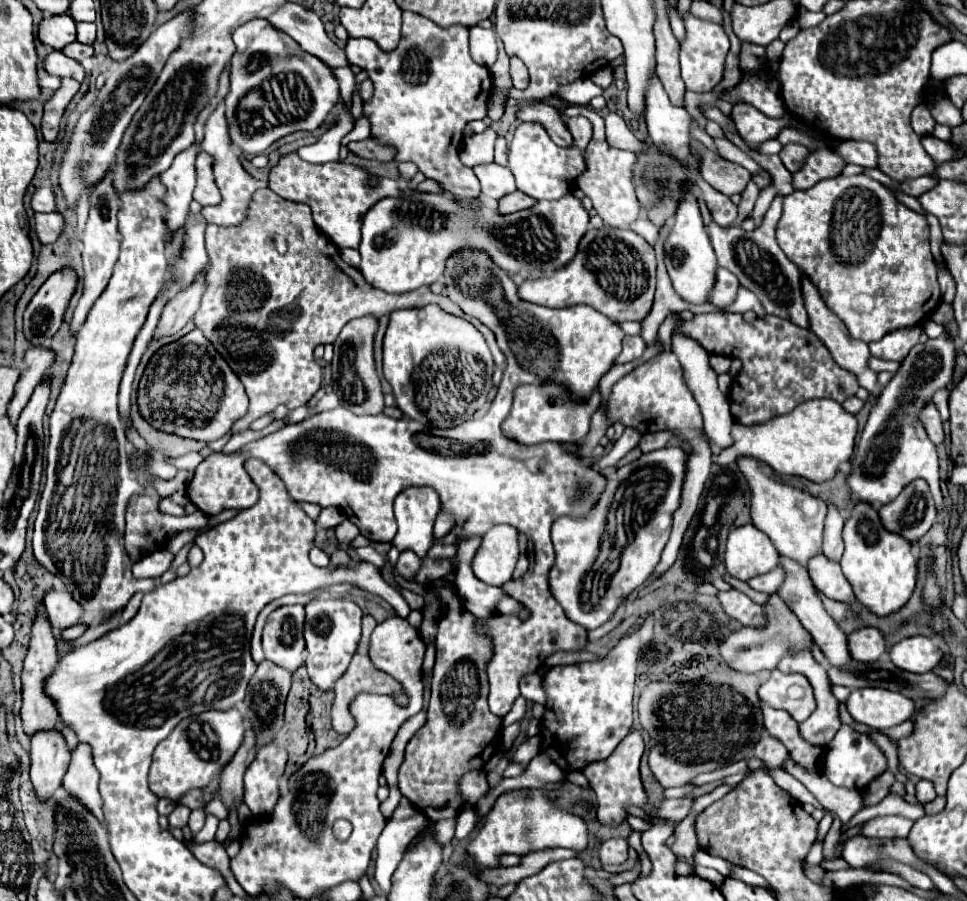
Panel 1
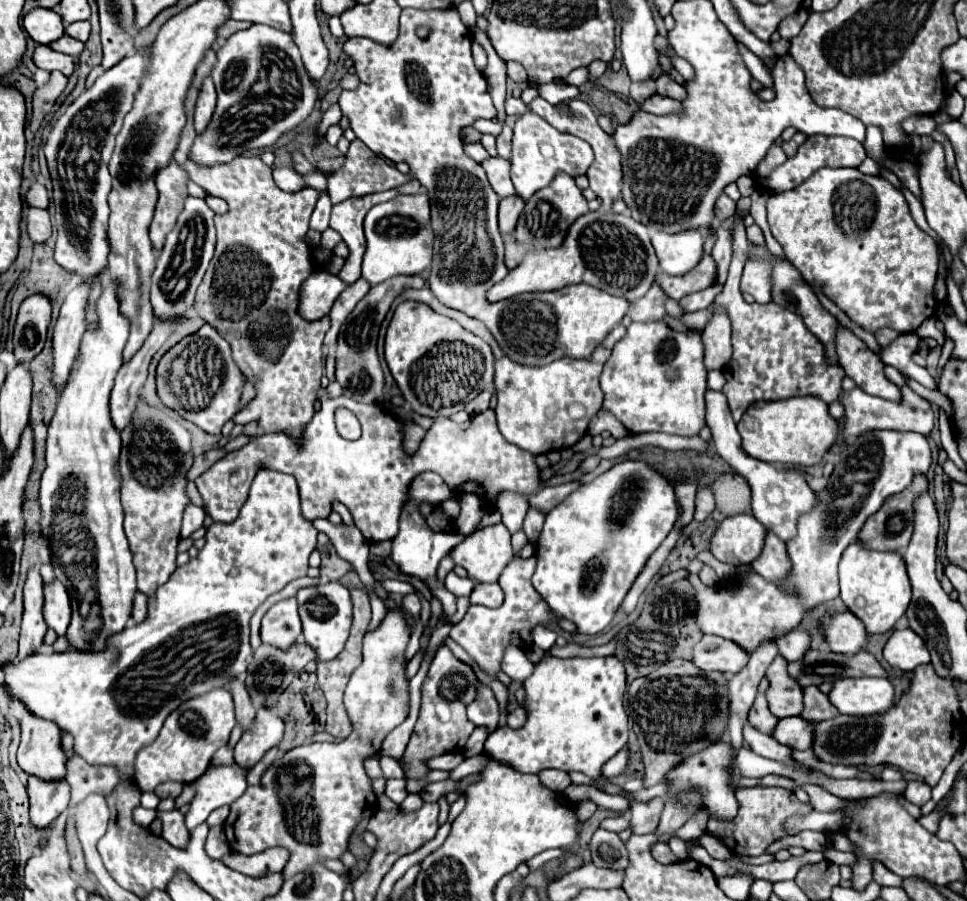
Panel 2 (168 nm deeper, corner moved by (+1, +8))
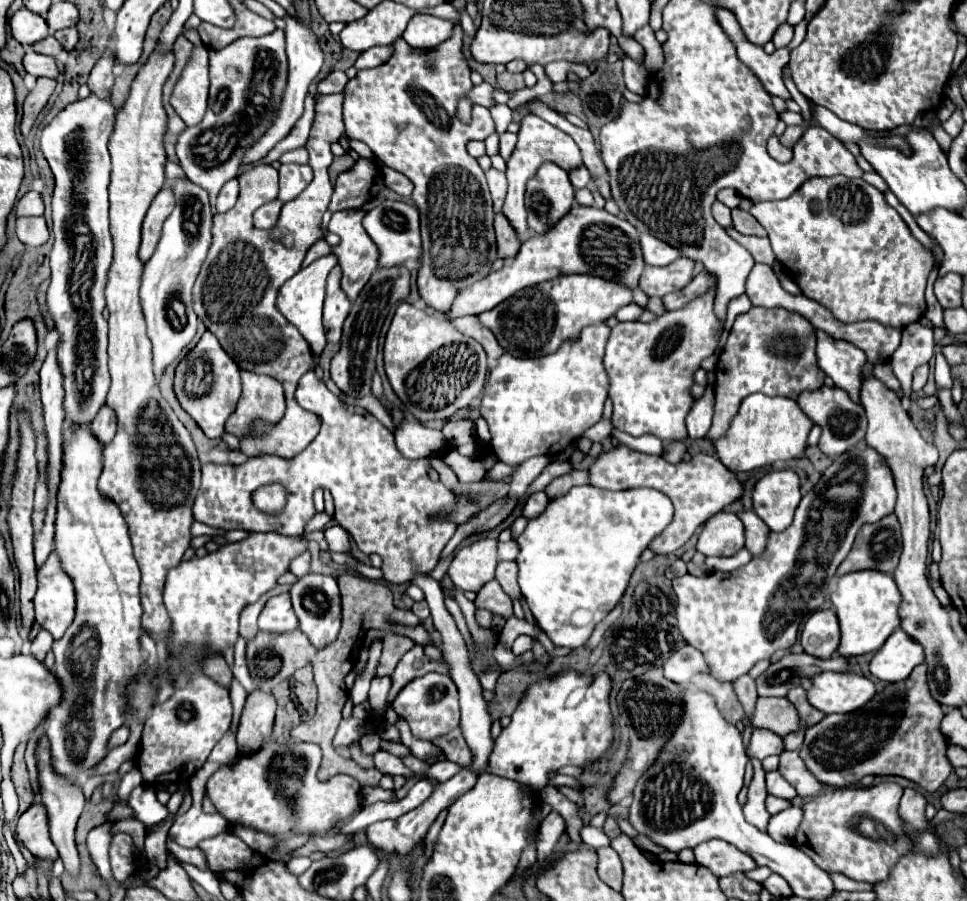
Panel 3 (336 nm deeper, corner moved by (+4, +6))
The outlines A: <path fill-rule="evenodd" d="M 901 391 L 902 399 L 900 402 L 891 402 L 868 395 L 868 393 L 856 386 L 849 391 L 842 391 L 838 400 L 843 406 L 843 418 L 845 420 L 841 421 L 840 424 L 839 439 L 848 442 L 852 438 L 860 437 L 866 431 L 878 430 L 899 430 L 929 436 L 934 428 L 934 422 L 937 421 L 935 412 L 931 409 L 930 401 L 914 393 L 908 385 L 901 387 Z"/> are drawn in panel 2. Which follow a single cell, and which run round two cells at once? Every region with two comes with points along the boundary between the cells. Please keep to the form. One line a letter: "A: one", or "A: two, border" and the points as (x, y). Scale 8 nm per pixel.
A: one

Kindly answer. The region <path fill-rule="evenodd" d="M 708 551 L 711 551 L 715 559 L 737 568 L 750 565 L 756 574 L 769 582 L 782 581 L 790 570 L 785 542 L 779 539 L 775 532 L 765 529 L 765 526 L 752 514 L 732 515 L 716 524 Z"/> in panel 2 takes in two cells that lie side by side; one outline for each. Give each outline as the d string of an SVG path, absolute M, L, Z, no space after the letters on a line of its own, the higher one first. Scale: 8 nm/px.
M736 514L716 524L708 551L715 559L737 568L752 563L762 549L768 529L752 514Z
M766 531L758 558L755 558L750 566L766 581L782 581L790 570L785 542L779 539L775 532Z

